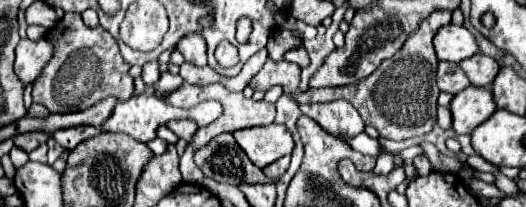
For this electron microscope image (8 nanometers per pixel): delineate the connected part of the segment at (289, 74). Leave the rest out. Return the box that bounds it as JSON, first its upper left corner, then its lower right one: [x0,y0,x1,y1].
[251,58,299,94]

